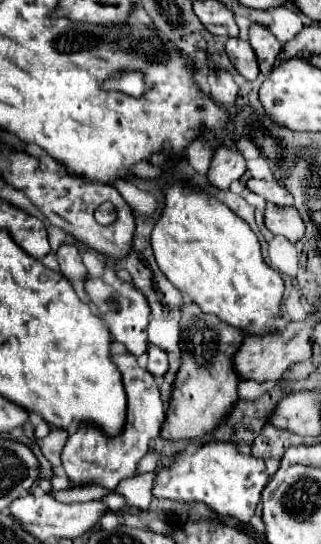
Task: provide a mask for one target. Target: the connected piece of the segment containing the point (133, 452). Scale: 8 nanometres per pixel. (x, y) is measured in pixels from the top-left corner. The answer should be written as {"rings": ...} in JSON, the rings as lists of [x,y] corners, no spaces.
{"rings":[[[129,352],[111,356],[111,360],[119,368],[119,372],[123,376],[123,386],[127,392],[127,422],[121,430],[123,434],[107,436],[95,424],[83,422],[83,424],[79,424],[77,432],[67,438],[67,444],[61,454],[63,468],[75,484],[91,484],[93,482],[93,484],[101,484],[109,490],[115,488],[123,478],[135,476],[137,462],[147,454],[151,438],[159,436],[161,424],[165,420],[163,400],[161,400],[159,386],[157,386],[153,374],[149,374],[149,370],[141,368],[137,364],[135,356],[131,356]]]}

